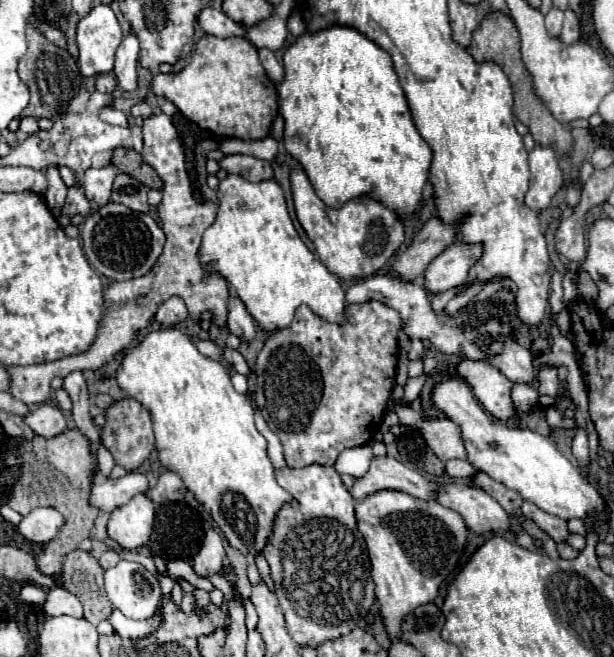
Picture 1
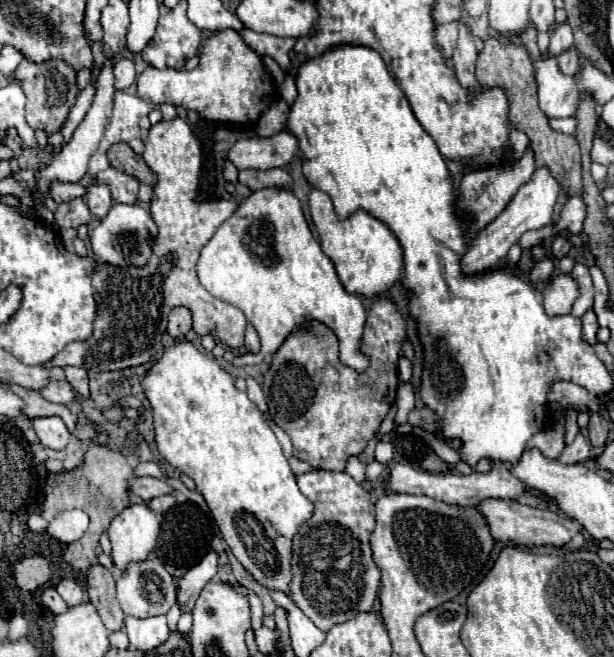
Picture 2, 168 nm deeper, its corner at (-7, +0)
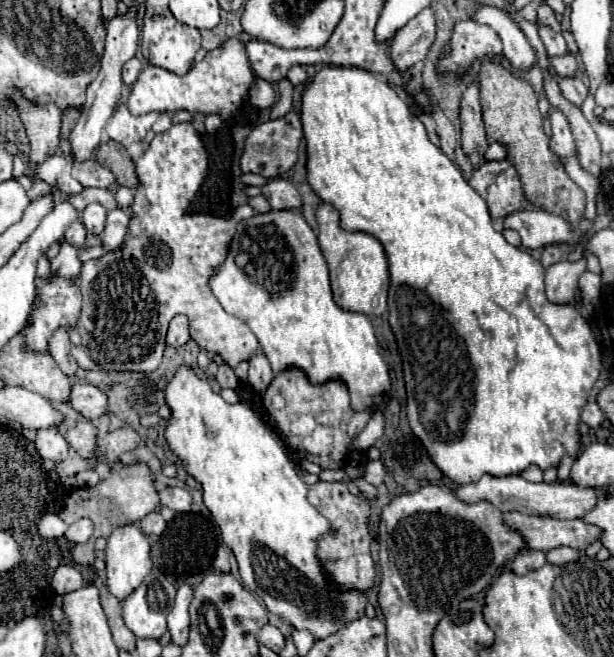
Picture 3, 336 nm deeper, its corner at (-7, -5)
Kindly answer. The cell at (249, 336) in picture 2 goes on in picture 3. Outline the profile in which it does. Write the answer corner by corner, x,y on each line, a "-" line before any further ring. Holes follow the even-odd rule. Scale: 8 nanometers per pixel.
255,354
251,360
249,360
249,378
247,382
251,384
251,388
255,392
265,392
267,386
271,384
273,380
273,370
265,358
265,354

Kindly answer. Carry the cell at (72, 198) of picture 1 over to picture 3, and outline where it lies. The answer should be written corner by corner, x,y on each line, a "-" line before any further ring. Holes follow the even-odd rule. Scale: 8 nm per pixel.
75,220
69,228
67,228
67,232
65,232
65,240
69,242
69,244
73,244
73,246
83,246
85,244
85,234
87,234
87,230
85,230
85,226
83,226
83,222
79,222
79,220

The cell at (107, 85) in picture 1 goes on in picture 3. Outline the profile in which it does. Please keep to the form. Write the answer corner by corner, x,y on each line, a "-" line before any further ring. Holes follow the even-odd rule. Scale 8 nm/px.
131,58
131,60
123,66
123,82
125,82
127,86
131,86
131,84
137,80
139,72
141,72
141,62
139,62
137,58

